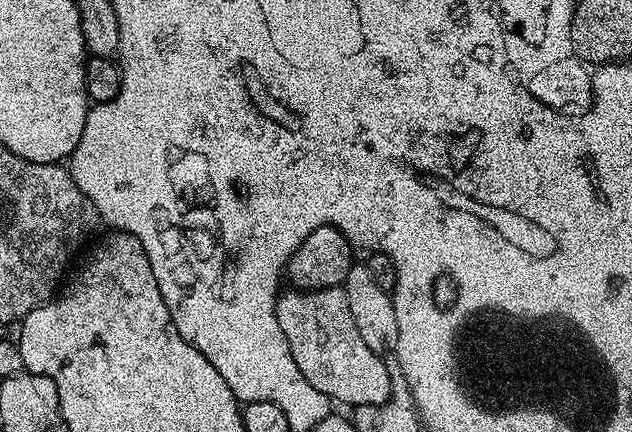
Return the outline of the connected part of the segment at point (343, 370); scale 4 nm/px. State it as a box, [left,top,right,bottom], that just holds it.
[275,287,391,409]

